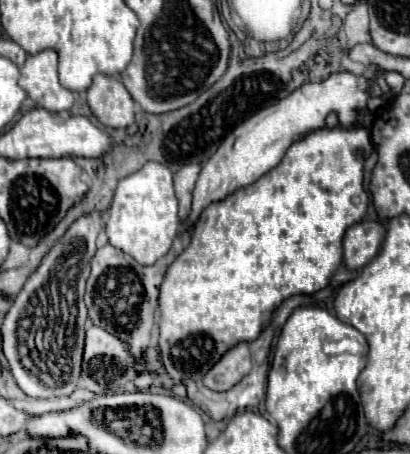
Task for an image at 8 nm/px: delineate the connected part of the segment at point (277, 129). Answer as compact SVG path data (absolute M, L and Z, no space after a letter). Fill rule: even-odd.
M342 72L342 74L332 74L326 80L320 82L310 82L300 88L296 88L290 96L282 98L280 102L256 112L250 116L246 122L236 126L226 138L224 144L214 152L214 156L204 164L196 188L194 188L194 202L192 202L192 212L188 220L182 220L182 230L192 228L208 204L214 204L216 200L228 198L232 192L238 188L244 188L248 184L254 184L260 176L270 172L284 156L286 148L302 138L306 132L318 130L324 126L324 120L328 112L338 112L340 126L350 128L354 120L360 120L362 124L370 126L370 116L360 116L358 110L366 108L368 100L368 84L364 78L354 76L352 72Z

